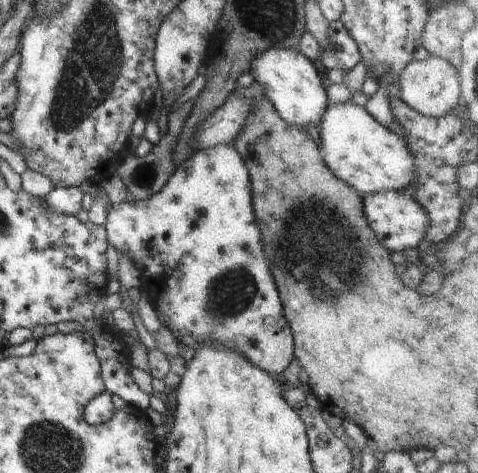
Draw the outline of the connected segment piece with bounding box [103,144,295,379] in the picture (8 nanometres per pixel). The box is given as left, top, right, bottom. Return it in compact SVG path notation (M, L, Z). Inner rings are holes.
M232 144L196 150L177 166L160 192L146 197L144 200L133 200L133 202L126 200L121 203L110 204L107 210L107 221L103 224L103 227L106 229L109 243L114 246L117 252L124 254L126 258L130 258L132 264L141 272L142 287L149 294L149 303L154 308L158 320L164 327L167 326L170 329L177 343L186 344L195 351L202 347L203 343L217 343L218 347L222 346L233 350L236 354L247 358L254 366L262 366L270 375L282 379L284 370L295 358L292 329L284 316L284 305L269 267L269 260L263 251L259 228L254 222L250 177L244 161Z

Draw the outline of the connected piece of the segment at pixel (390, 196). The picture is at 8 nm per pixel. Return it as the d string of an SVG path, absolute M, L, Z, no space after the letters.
M399 190L384 191L367 194L361 201L368 226L386 250L394 253L402 252L406 248L419 247L428 228L429 218L425 210L408 193Z

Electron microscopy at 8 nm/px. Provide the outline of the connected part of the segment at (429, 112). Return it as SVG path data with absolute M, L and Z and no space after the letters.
M429 55L424 60L414 59L399 76L399 98L421 115L438 118L458 106L461 96L458 68L447 60Z

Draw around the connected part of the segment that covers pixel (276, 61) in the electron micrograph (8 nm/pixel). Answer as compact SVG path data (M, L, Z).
M296 48L266 49L251 60L246 73L259 82L264 96L290 126L296 125L304 129L306 124L318 126L322 114L330 104L326 89L322 85L322 78L313 61Z

